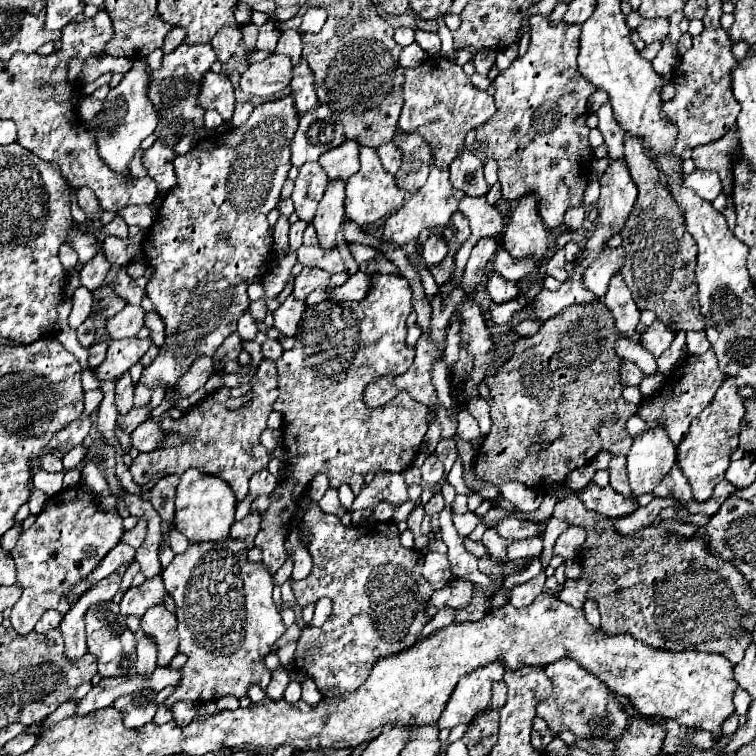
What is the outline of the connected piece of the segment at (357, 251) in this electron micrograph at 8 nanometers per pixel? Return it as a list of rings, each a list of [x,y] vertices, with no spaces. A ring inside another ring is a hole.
[[[350,243],[348,249],[350,249],[356,263],[372,261],[372,259],[378,259],[378,255],[382,255],[382,251],[374,249],[374,247],[368,247],[368,245],[362,245],[362,243]]]

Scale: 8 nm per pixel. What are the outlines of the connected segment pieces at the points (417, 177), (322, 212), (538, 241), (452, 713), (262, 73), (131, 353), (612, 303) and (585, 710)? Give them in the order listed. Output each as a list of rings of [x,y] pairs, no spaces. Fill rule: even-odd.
[[[396,129],[392,143],[402,151],[400,171],[394,175],[398,189],[406,193],[416,193],[428,177],[428,169],[432,163],[430,145],[418,133],[404,133]]]
[[[330,181],[318,205],[316,217],[312,219],[312,225],[316,227],[318,233],[320,249],[336,247],[336,235],[340,231],[342,217],[344,217],[344,181]]]
[[[522,197],[514,205],[504,225],[502,245],[514,259],[532,257],[534,261],[540,261],[548,255],[548,235],[538,215],[536,197]]]
[[[494,663],[494,665],[486,665],[486,667],[478,667],[472,673],[464,675],[456,689],[452,691],[446,709],[442,711],[440,719],[438,719],[438,729],[452,729],[458,723],[468,723],[472,721],[472,717],[486,709],[490,703],[490,689],[492,689],[492,681],[502,679],[506,673],[506,669],[502,669],[502,665]]]
[[[272,55],[260,63],[252,63],[240,77],[240,91],[252,97],[276,97],[292,81],[290,57]]]
[[[130,337],[130,339],[112,341],[108,345],[106,361],[98,367],[98,379],[114,381],[118,375],[128,371],[134,363],[138,363],[150,345],[152,345],[150,337],[144,337],[144,339]]]
[[[620,273],[612,277],[606,297],[604,297],[604,303],[616,319],[616,329],[618,329],[620,337],[632,337],[632,333],[636,331],[636,327],[640,323],[640,309],[634,303],[630,289],[622,281]]]
[[[560,659],[544,669],[554,689],[546,699],[538,701],[536,713],[548,723],[554,737],[558,737],[562,731],[572,731],[582,739],[600,737],[606,741],[618,741],[618,737],[626,733],[626,723],[630,719],[628,711],[596,675],[586,673],[574,659]]]

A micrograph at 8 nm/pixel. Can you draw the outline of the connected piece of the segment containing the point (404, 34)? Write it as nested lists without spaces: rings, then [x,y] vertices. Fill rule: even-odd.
[[[400,27],[400,29],[394,31],[394,41],[400,47],[408,47],[414,41],[414,31],[412,29],[406,29],[406,27]]]

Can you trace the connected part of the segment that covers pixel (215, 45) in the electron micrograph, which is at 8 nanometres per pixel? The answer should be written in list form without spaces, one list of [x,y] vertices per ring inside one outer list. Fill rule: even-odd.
[[[222,27],[214,35],[210,45],[212,45],[212,49],[214,49],[220,63],[226,63],[232,57],[232,53],[236,51],[236,45],[238,45],[240,39],[242,39],[242,33],[240,33],[238,27]]]

